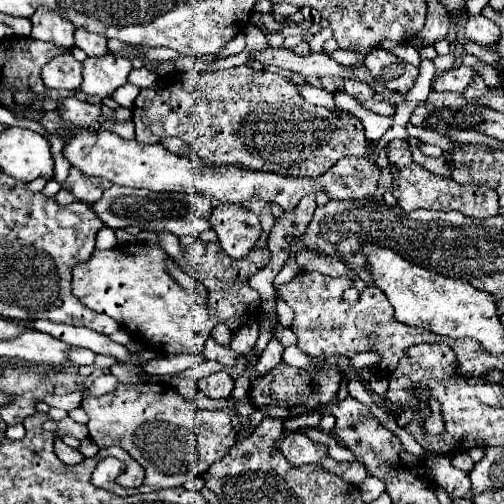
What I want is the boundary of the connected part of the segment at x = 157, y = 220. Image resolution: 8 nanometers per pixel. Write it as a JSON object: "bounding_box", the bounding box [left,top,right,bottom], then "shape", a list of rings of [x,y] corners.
{"bounding_box":[93,185,213,237],"shape":[[[113,185],[111,189],[103,193],[101,201],[93,205],[93,211],[111,229],[125,229],[125,227],[137,225],[147,231],[169,231],[177,237],[183,237],[183,235],[197,237],[199,233],[211,229],[211,223],[209,223],[211,209],[213,209],[211,199],[201,197],[201,195],[151,193],[145,189],[133,189],[133,187],[123,187],[123,185]]]}

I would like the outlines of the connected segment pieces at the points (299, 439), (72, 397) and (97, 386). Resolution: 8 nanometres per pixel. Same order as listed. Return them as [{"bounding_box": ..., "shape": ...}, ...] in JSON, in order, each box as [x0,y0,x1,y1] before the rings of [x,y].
[{"bounding_box":[281,433,329,465],"shape":[[[291,433],[281,443],[281,451],[293,465],[309,465],[309,463],[321,463],[329,457],[329,449],[323,443],[311,441],[303,433]]]},{"bounding_box":[39,391,83,411],"shape":[[[75,391],[75,393],[67,393],[67,395],[45,395],[44,398],[39,400],[47,403],[52,408],[71,411],[71,409],[81,407],[81,401],[83,401],[83,391]]]},{"bounding_box":[87,373,117,397],"shape":[[[111,373],[109,375],[101,375],[99,379],[95,379],[93,383],[91,383],[91,387],[87,387],[87,393],[89,395],[93,395],[93,397],[97,397],[97,395],[105,395],[105,393],[109,393],[109,391],[113,391],[115,387],[117,387],[117,377],[113,377]]]}]

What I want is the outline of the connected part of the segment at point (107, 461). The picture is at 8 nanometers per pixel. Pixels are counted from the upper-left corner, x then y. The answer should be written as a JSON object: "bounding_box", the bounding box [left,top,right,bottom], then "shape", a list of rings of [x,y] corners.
{"bounding_box":[91,457,123,489],"shape":[[[107,457],[97,463],[91,483],[101,489],[117,489],[119,485],[115,479],[121,473],[123,473],[123,462],[113,457]]]}

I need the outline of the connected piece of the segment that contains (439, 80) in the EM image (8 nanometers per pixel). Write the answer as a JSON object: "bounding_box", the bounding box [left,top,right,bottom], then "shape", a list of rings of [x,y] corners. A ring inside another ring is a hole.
{"bounding_box":[433,67,473,93],"shape":[[[453,67],[453,69],[447,69],[443,73],[437,73],[437,77],[433,79],[433,89],[443,93],[443,91],[457,91],[457,93],[463,93],[469,83],[473,81],[473,67]]]}

